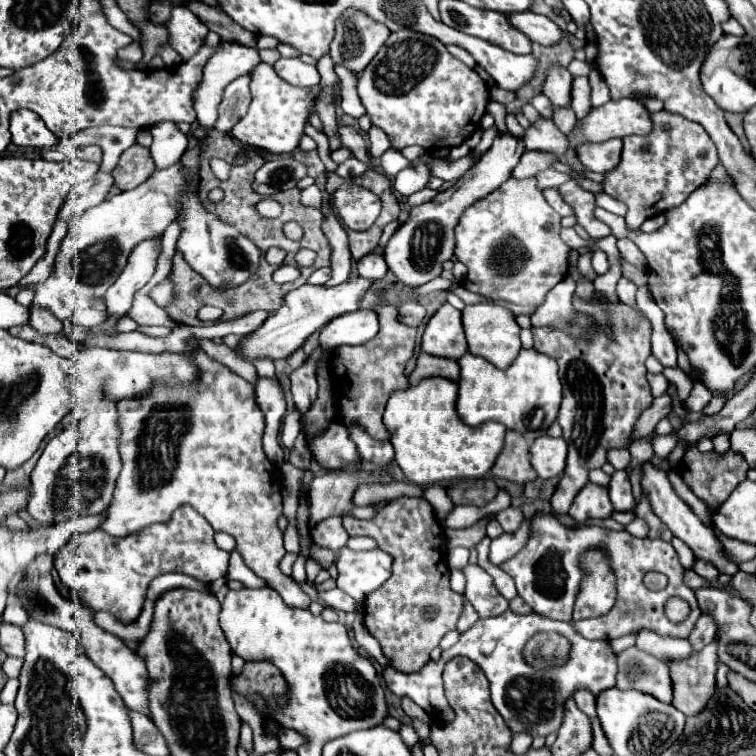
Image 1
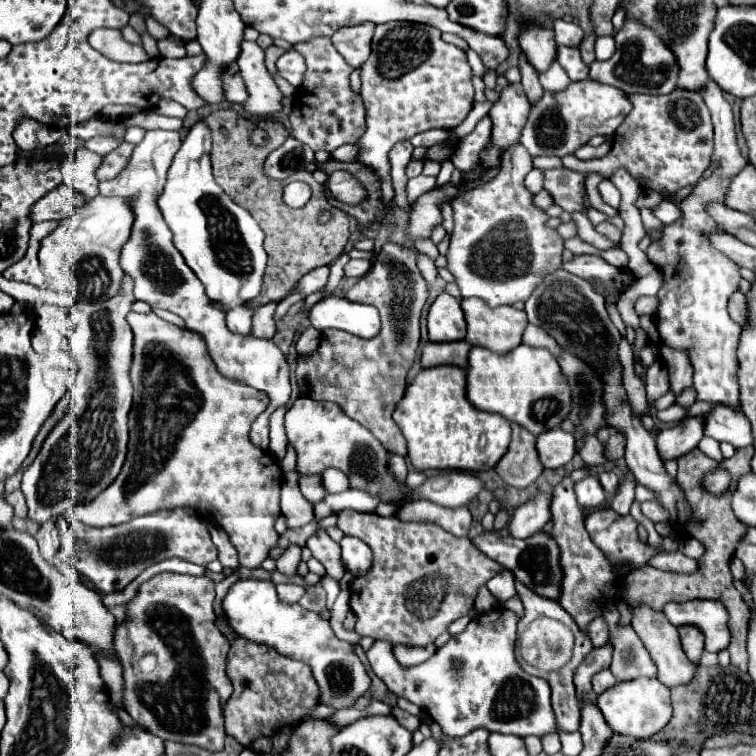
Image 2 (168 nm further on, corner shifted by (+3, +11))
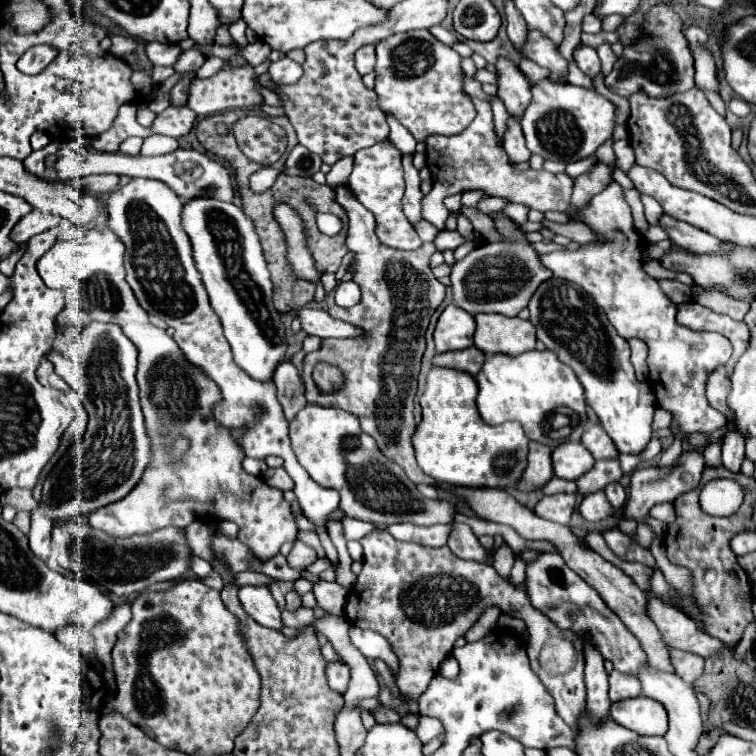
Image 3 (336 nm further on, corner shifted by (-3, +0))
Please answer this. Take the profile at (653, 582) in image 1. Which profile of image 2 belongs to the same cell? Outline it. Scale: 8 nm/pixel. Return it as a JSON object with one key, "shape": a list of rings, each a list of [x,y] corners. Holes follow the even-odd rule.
{"shape":[[[749,446],[749,448],[739,448],[739,450],[737,450],[737,452],[735,452],[735,456],[733,456],[733,458],[729,458],[729,460],[723,460],[723,462],[721,462],[721,464],[717,464],[717,462],[715,462],[715,460],[713,460],[713,458],[705,458],[705,454],[703,454],[703,452],[695,452],[695,450],[693,450],[693,452],[689,452],[689,456],[683,456],[683,460],[679,460],[679,472],[677,472],[677,482],[679,482],[679,486],[681,486],[681,490],[683,490],[683,492],[685,492],[685,500],[687,500],[687,504],[689,504],[689,508],[691,508],[691,518],[689,518],[689,522],[687,522],[687,524],[685,524],[685,528],[683,528],[683,530],[681,530],[681,532],[683,532],[683,534],[685,534],[685,536],[689,536],[689,538],[695,538],[695,540],[699,540],[699,542],[701,542],[701,544],[703,544],[703,546],[705,546],[705,554],[703,554],[703,556],[701,556],[701,558],[699,558],[699,560],[697,560],[697,570],[695,570],[695,572],[691,572],[691,574],[681,574],[681,572],[665,572],[665,570],[659,570],[659,568],[653,568],[653,566],[641,566],[641,568],[637,568],[637,570],[633,570],[633,572],[631,572],[631,574],[627,574],[627,576],[625,576],[625,578],[623,578],[623,580],[621,580],[621,584],[619,584],[619,586],[621,586],[621,592],[623,592],[623,600],[625,600],[625,602],[627,602],[627,604],[647,604],[647,606],[651,606],[651,608],[657,608],[657,610],[661,610],[661,608],[663,608],[663,606],[665,606],[665,604],[667,604],[667,602],[671,602],[671,600],[675,600],[675,602],[689,602],[689,600],[719,600],[719,602],[721,602],[721,604],[723,604],[723,606],[725,606],[725,608],[727,608],[727,612],[729,612],[729,630],[731,630],[731,644],[729,644],[729,652],[731,652],[731,664],[733,664],[733,666],[737,666],[737,668],[739,668],[739,670],[743,670],[743,672],[745,672],[745,670],[747,670],[747,618],[749,618],[749,606],[747,606],[747,604],[745,604],[745,602],[743,602],[743,598],[741,598],[741,594],[739,594],[739,590],[737,590],[737,588],[735,588],[735,586],[733,586],[733,576],[731,576],[731,570],[729,570],[729,564],[731,564],[731,558],[733,558],[733,554],[735,554],[735,548],[737,548],[737,542],[739,542],[739,538],[741,538],[741,536],[743,536],[743,534],[745,534],[745,532],[747,532],[747,524],[743,524],[743,522],[741,522],[741,520],[739,520],[739,518],[737,518],[737,516],[735,516],[735,514],[733,514],[733,508],[731,508],[731,494],[733,494],[733,490],[735,490],[735,486],[737,486],[737,480],[739,480],[739,478],[741,478],[741,476],[745,476],[745,474],[749,474],[749,472],[751,472],[751,458],[753,458],[753,452],[755,452],[755,448],[751,448],[751,446]],[[717,466],[723,466],[723,468],[727,468],[727,470],[729,470],[729,472],[731,472],[731,476],[733,476],[733,482],[731,482],[731,488],[733,488],[733,490],[731,490],[731,488],[729,488],[729,490],[727,490],[727,494],[725,494],[725,496],[719,496],[719,498],[717,498],[717,496],[711,496],[711,494],[707,494],[707,492],[705,492],[705,490],[703,490],[703,488],[701,488],[701,480],[703,480],[703,476],[705,476],[705,474],[707,474],[707,472],[711,472],[711,470],[713,470],[713,468],[717,468]]]}

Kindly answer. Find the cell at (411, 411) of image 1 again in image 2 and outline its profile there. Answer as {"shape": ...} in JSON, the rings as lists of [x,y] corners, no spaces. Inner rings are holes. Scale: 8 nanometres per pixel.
{"shape":[[[435,366],[423,368],[407,386],[393,420],[407,440],[407,456],[417,470],[481,472],[495,468],[507,452],[511,442],[511,422],[499,414],[477,410],[467,400],[465,382],[465,370],[459,370],[457,366]]]}

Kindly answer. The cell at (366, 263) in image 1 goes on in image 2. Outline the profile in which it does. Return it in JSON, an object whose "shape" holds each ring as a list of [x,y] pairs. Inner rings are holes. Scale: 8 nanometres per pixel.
{"shape":[[[349,260],[345,264],[345,276],[347,278],[361,278],[369,270],[369,260]]]}

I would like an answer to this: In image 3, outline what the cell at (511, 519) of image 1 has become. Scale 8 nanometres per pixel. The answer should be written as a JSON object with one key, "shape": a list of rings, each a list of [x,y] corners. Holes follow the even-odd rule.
{"shape":[[[503,541],[503,543],[499,545],[499,549],[495,551],[495,557],[493,557],[493,567],[497,569],[497,573],[499,573],[499,575],[507,577],[507,575],[511,573],[513,561],[515,561],[513,551],[511,551],[509,543],[507,543],[507,541]]]}

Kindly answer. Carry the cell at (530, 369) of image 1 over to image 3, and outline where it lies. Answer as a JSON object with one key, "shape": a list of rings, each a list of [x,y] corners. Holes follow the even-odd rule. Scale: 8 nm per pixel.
{"shape":[[[527,351],[517,357],[509,355],[493,355],[487,357],[479,375],[475,377],[479,385],[479,395],[477,395],[477,407],[485,423],[489,425],[501,425],[505,421],[519,421],[521,427],[525,429],[525,435],[531,441],[557,447],[565,441],[579,441],[581,435],[585,433],[585,395],[579,379],[567,367],[557,359],[553,351]]]}

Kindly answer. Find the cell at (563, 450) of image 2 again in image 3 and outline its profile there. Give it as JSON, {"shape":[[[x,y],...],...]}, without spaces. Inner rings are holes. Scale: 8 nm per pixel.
{"shape":[[[561,443],[561,447],[553,449],[551,459],[555,475],[571,481],[581,477],[595,463],[593,455],[581,443]]]}

